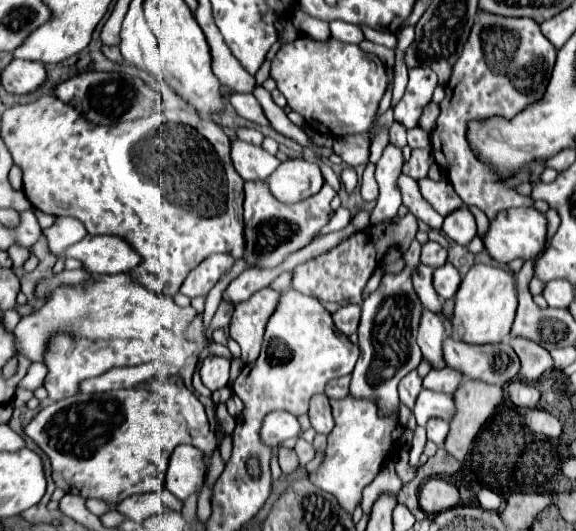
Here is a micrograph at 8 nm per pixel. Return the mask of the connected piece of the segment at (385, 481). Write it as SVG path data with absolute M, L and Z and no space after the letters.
M384 462L380 474L372 480L372 484L368 484L364 488L364 496L362 496L362 508L366 514L370 514L370 508L374 504L374 500L384 494L384 492L398 492L402 488L400 478L394 472L394 464L392 462Z

